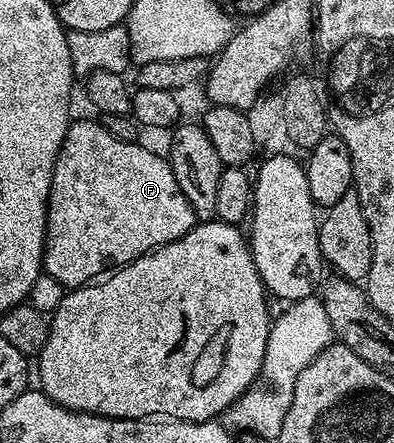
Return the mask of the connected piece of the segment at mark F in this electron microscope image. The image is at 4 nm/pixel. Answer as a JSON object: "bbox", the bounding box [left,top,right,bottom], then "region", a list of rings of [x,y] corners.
{"bbox":[43,118,197,288],"region":[[[83,118],[80,122],[75,120],[68,125],[65,132],[65,140],[61,144],[59,155],[53,168],[53,184],[47,201],[47,243],[43,249],[44,271],[49,276],[53,276],[53,280],[60,282],[64,288],[74,288],[94,283],[100,276],[106,275],[109,268],[122,268],[133,259],[149,253],[150,250],[155,250],[158,246],[164,246],[181,236],[185,236],[197,225],[193,208],[189,204],[189,200],[185,200],[185,192],[181,192],[181,188],[177,184],[177,176],[173,176],[173,168],[170,161],[164,155],[162,158],[161,155],[154,154],[153,151],[146,150],[145,147],[139,145],[138,141],[126,142],[125,140],[117,140],[117,136],[110,134],[103,127],[102,121],[99,120],[90,122],[89,119]]]}

